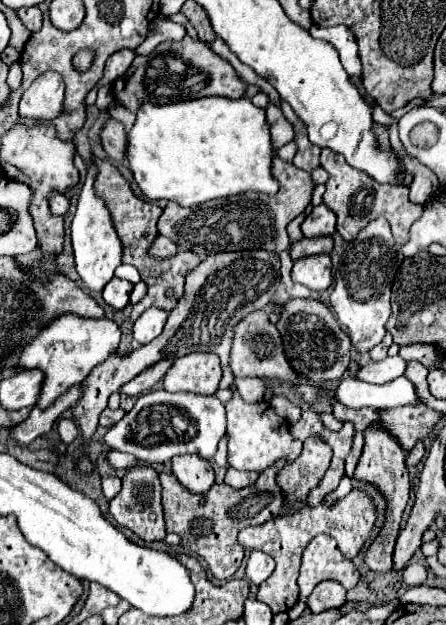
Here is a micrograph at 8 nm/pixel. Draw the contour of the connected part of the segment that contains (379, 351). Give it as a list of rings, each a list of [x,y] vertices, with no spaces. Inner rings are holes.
[[[389,332],[385,334],[385,338],[377,344],[377,346],[373,346],[373,350],[369,350],[369,354],[371,354],[371,358],[377,362],[377,360],[383,360],[383,358],[387,358],[387,348],[391,346],[391,336],[389,336]]]

